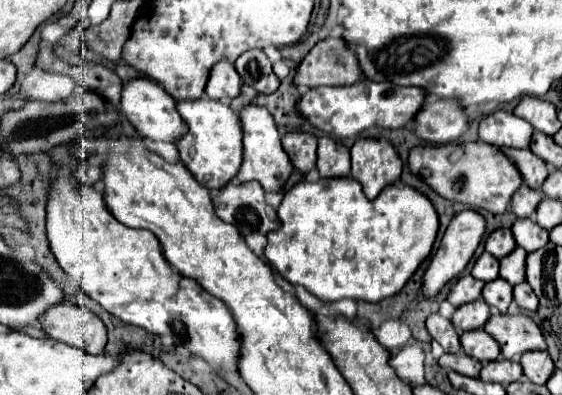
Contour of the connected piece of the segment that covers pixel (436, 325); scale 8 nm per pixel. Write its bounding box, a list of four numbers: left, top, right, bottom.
[426,313,462,353]

